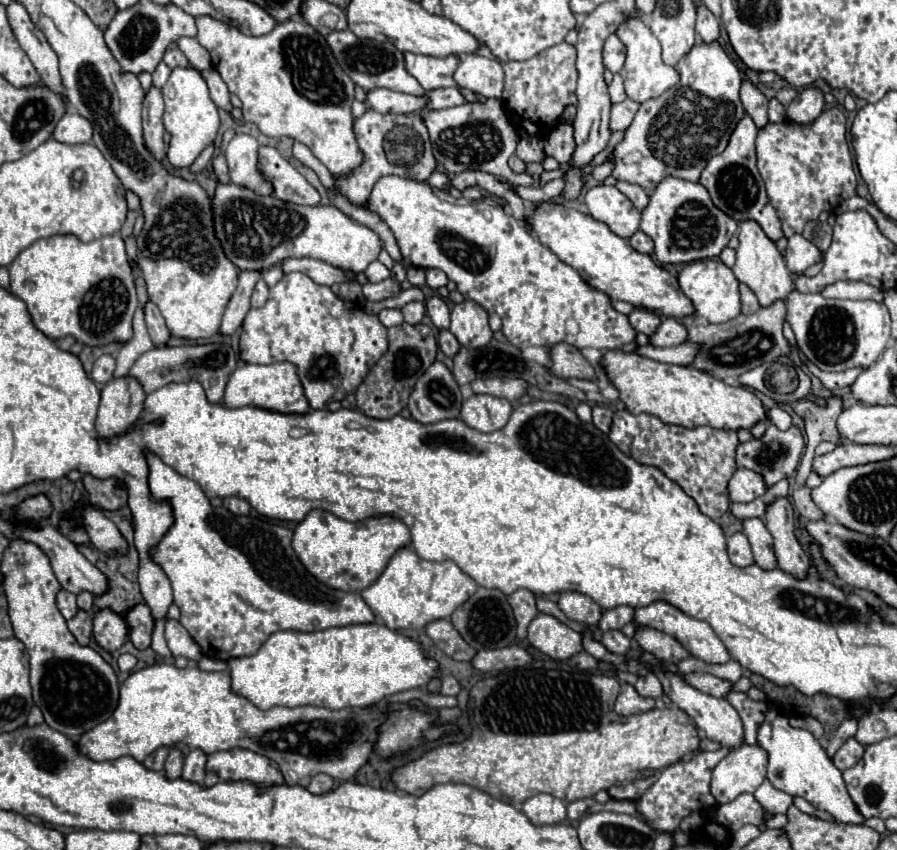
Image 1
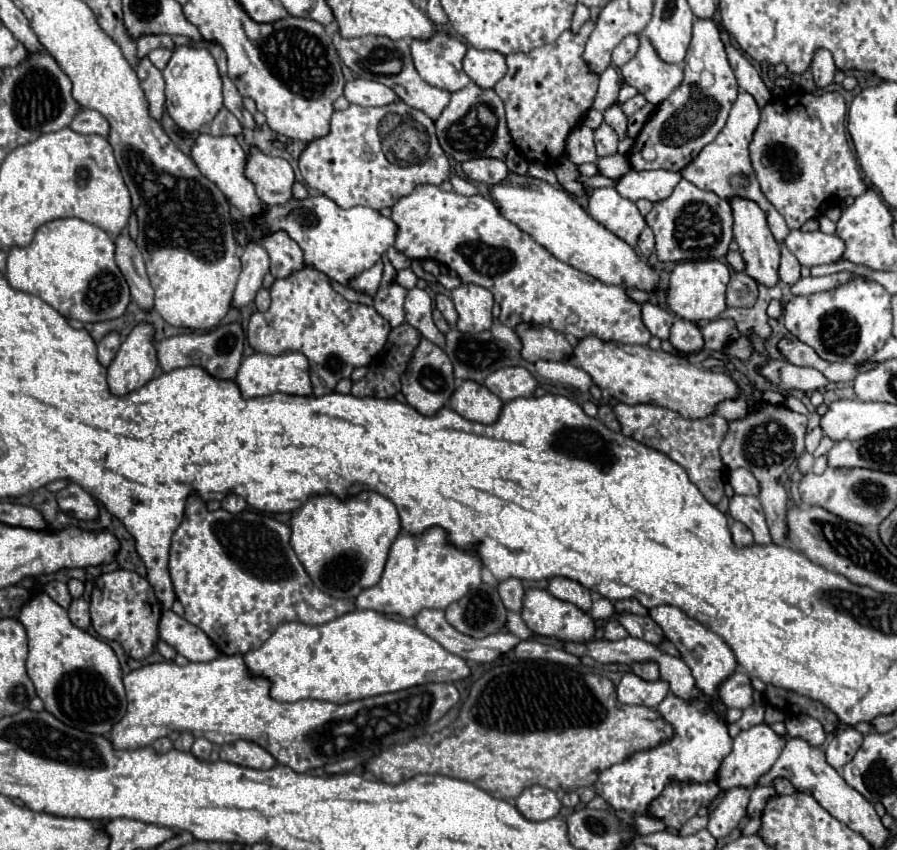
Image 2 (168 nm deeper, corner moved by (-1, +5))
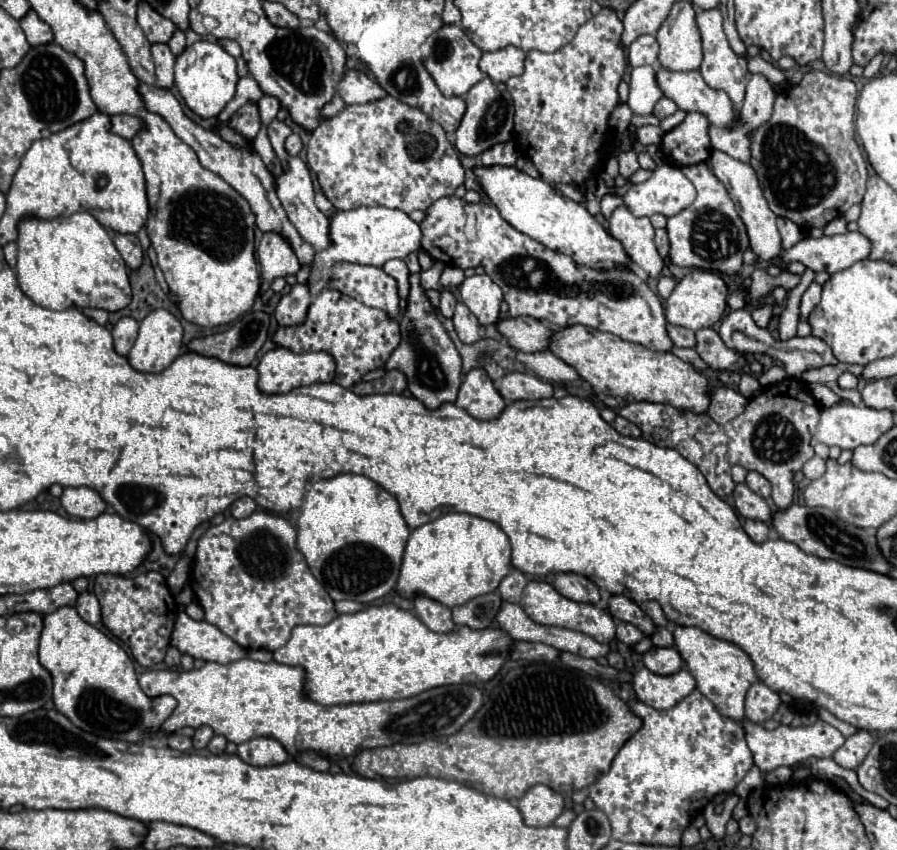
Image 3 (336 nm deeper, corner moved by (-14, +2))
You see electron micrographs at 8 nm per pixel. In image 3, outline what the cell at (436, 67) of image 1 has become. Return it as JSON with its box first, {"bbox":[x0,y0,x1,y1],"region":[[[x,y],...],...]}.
{"bbox":[422,26,486,96],"region":[[[442,26],[438,32],[434,32],[422,46],[424,54],[424,66],[438,84],[440,92],[444,96],[464,96],[474,84],[478,84],[486,74],[480,72],[478,60],[482,56],[482,50],[466,38],[464,30],[458,26]]]}

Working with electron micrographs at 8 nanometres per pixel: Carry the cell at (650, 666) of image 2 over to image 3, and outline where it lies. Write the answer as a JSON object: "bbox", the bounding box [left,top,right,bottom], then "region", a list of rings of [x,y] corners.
{"bbox":[644,648,682,676],"region":[[[652,648],[644,654],[644,664],[650,672],[660,674],[660,676],[668,676],[668,674],[676,674],[682,668],[682,658],[674,648]]]}

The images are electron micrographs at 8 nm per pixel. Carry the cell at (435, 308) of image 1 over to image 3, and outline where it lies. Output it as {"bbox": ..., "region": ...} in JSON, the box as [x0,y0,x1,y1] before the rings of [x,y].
{"bbox":[452,302,480,344],"region":[[[462,302],[456,304],[456,312],[454,312],[452,322],[454,322],[454,328],[458,332],[458,338],[462,342],[470,344],[470,342],[476,342],[478,340],[478,328],[480,328],[480,324],[474,318],[474,314]]]}

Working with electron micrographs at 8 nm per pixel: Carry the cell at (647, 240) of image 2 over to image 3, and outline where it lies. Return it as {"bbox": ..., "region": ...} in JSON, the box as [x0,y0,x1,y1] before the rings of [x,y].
{"bbox":[656,230,670,258],"region":[[[656,230],[656,248],[658,248],[658,254],[660,254],[662,258],[668,256],[670,242],[668,242],[668,236],[666,236],[666,230]]]}

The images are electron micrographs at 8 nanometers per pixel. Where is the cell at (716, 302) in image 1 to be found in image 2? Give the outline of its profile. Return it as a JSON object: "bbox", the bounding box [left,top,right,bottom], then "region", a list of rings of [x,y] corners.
{"bbox":[665,261,729,321],"region":[[[683,261],[677,263],[669,277],[669,287],[665,293],[667,307],[685,321],[713,321],[725,311],[725,287],[729,281],[729,269],[725,263],[711,261]]]}

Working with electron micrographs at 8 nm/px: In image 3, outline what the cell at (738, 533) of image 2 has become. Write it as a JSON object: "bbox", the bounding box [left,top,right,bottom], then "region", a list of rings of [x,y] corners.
{"bbox":[744,520,770,544],"region":[[[746,520],[746,524],[744,524],[744,530],[746,530],[746,534],[756,542],[756,544],[760,544],[760,542],[766,542],[768,540],[768,532],[770,532],[770,526],[766,526],[764,522],[754,522],[754,520]]]}

